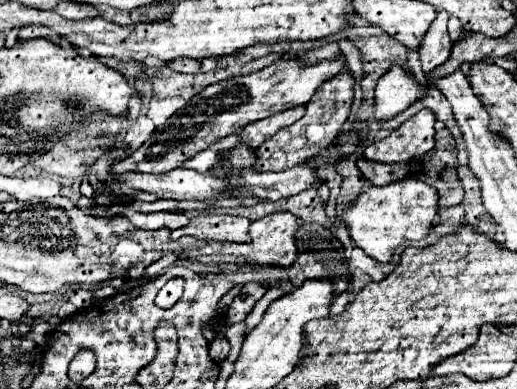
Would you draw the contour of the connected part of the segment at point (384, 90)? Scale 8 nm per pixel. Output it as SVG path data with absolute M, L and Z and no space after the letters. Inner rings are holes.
M398 64L378 80L374 92L374 120L386 122L396 114L404 112L416 100L422 100L426 86L422 86L408 70Z

